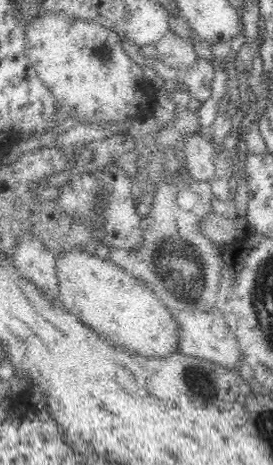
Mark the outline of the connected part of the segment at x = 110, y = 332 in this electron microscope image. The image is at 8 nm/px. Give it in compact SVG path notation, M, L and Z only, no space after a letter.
M64 251L56 259L60 301L66 310L78 317L83 324L104 336L110 344L120 346L130 353L166 357L172 352L178 352L180 337L178 322L173 318L172 310L162 303L157 293L141 277L93 253Z

